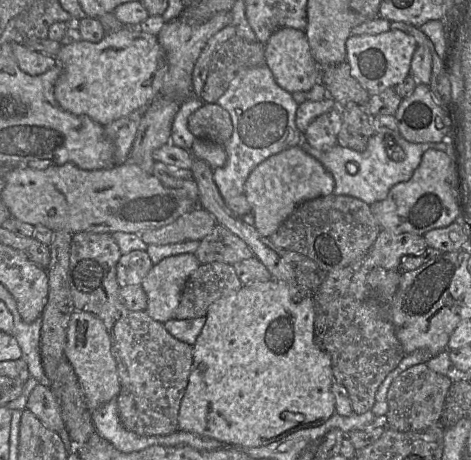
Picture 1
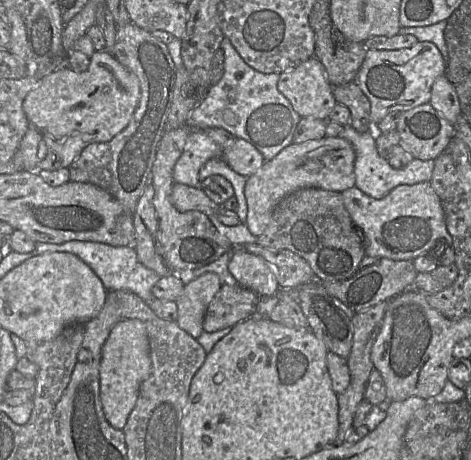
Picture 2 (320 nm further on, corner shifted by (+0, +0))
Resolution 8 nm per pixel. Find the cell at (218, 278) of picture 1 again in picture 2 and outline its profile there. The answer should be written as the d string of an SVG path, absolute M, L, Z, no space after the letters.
M238 284L221 285L205 312L203 331L216 332L252 317L258 300L258 295Z

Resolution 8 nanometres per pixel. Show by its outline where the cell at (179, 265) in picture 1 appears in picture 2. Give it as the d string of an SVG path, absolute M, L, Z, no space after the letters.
M205 273L198 278L184 285L183 293L176 300L177 319L176 324L194 339L197 339L203 332L203 320L205 312L221 287L218 275L215 273Z

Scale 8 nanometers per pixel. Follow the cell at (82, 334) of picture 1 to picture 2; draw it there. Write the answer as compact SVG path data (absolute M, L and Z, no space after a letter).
M122 319L111 329L102 348L100 397L109 424L123 431L134 409L141 384L152 370L150 346L145 324L138 319Z

